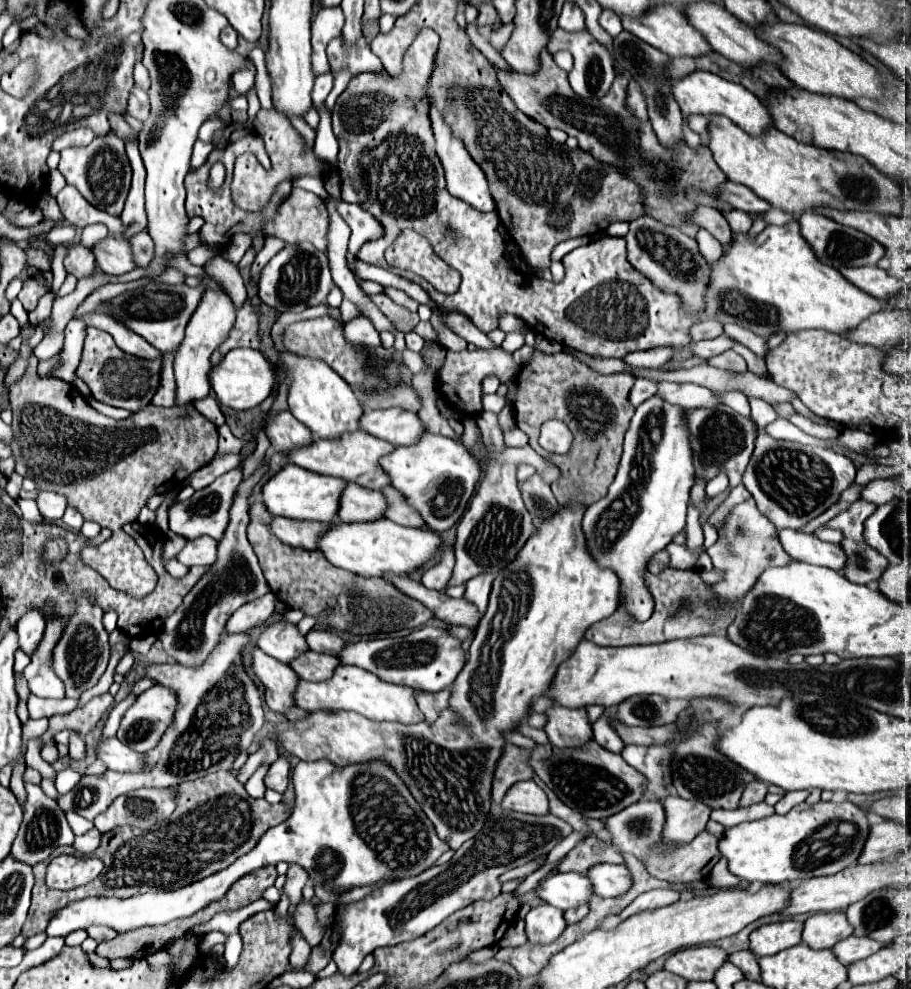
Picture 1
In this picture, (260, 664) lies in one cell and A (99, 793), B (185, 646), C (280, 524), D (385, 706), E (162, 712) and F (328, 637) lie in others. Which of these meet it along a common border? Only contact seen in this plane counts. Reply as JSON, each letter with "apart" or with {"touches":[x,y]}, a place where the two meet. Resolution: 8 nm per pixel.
{"A":{"touches":[262,699]},"B":"apart","C":"apart","D":{"touches":[293,693]},"E":"apart","F":"apart"}

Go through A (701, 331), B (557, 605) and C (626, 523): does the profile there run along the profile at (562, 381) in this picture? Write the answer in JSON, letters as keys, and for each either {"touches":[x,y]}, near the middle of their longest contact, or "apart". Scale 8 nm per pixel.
{"A":"apart","B":{"touches":[572,501]},"C":{"touches":[619,461]}}

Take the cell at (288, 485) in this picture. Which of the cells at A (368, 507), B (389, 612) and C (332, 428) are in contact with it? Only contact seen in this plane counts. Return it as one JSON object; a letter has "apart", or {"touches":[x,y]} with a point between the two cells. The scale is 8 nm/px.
{"A":{"touches":[339,499]},"B":{"touches":[266,508]},"C":"apart"}

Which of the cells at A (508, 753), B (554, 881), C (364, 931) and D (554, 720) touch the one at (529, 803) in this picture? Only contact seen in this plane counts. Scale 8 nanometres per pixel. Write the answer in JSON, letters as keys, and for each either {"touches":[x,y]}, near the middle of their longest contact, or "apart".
{"A":{"touches":[511,786]},"B":"apart","C":{"touches":[522,812]},"D":"apart"}

